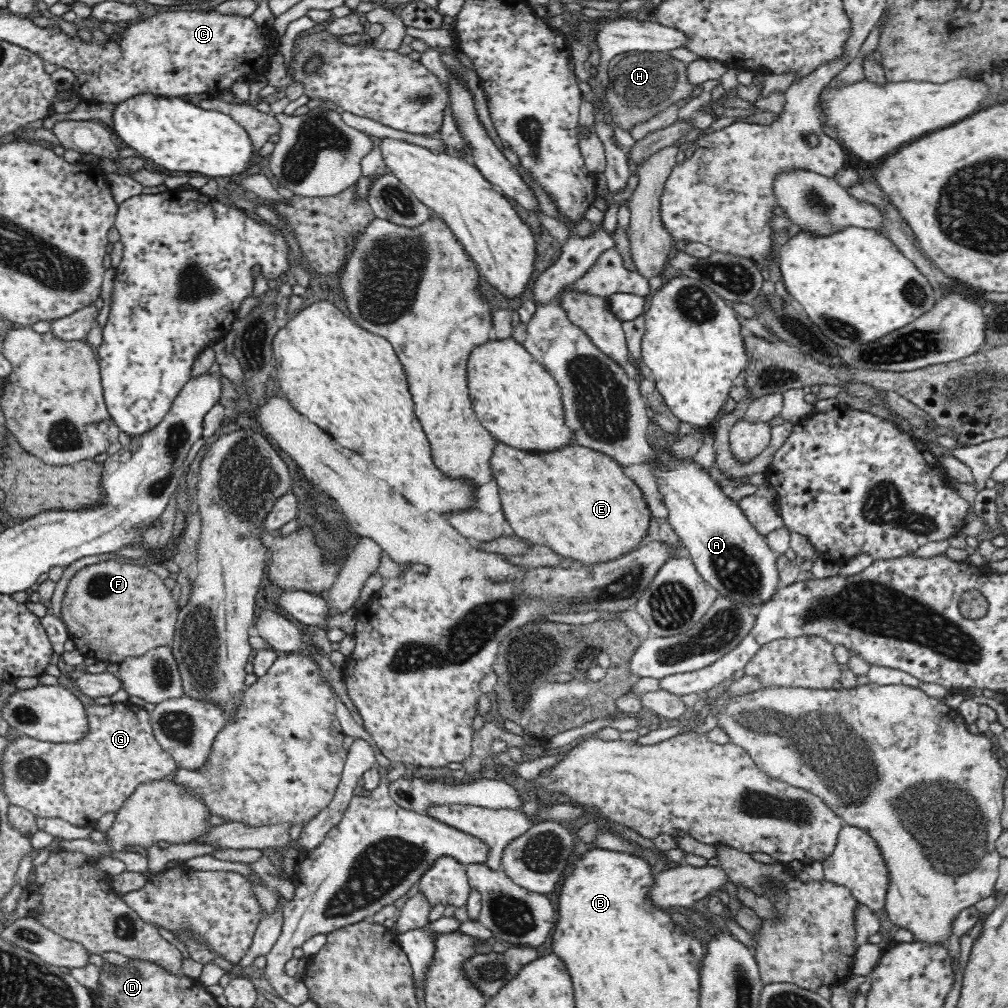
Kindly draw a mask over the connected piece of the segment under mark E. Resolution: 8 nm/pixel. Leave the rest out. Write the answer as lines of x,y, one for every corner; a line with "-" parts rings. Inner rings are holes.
498,443
490,463
492,463
490,467
492,467
493,477
497,480
498,487
500,488
499,494
502,500
502,512
505,514
505,520
508,520
508,522
512,524
511,527
516,530
516,536
526,538
529,543
532,542
532,544
550,546
556,554
560,554
566,559
572,559
578,566
586,567
618,560
618,558
622,558
629,552
638,548
645,539
652,516
648,510
646,501
644,501
644,494
635,484
634,480
626,476
626,473
623,472
623,468
612,457
606,454
596,452
591,448
586,448
577,443
568,446
568,448
564,448
564,450
556,450
556,452
548,452
548,454
524,452
522,450
517,450
517,448
508,447
506,444

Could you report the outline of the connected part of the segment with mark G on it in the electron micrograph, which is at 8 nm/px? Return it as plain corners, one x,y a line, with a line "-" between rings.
87,701
86,714
89,722
89,733
78,742
75,743
51,743
35,738
19,734
18,738
8,745
1,759
1,770
4,774
4,792
10,803
15,804
29,810
35,816
41,816
42,818
62,818
66,822
70,822
74,826
91,826
96,823
96,819
99,819
103,814
107,812
113,812
116,814
119,808
132,796
134,789
139,784
144,784
150,781
157,781
169,778
179,766
179,764
170,756
169,752
166,752
165,748
161,747
161,744
154,737
152,733
152,727
150,727
150,717
148,714
148,708
142,708
134,706
134,704
126,702
120,702
120,704
110,703
107,706
98,706
98,704

